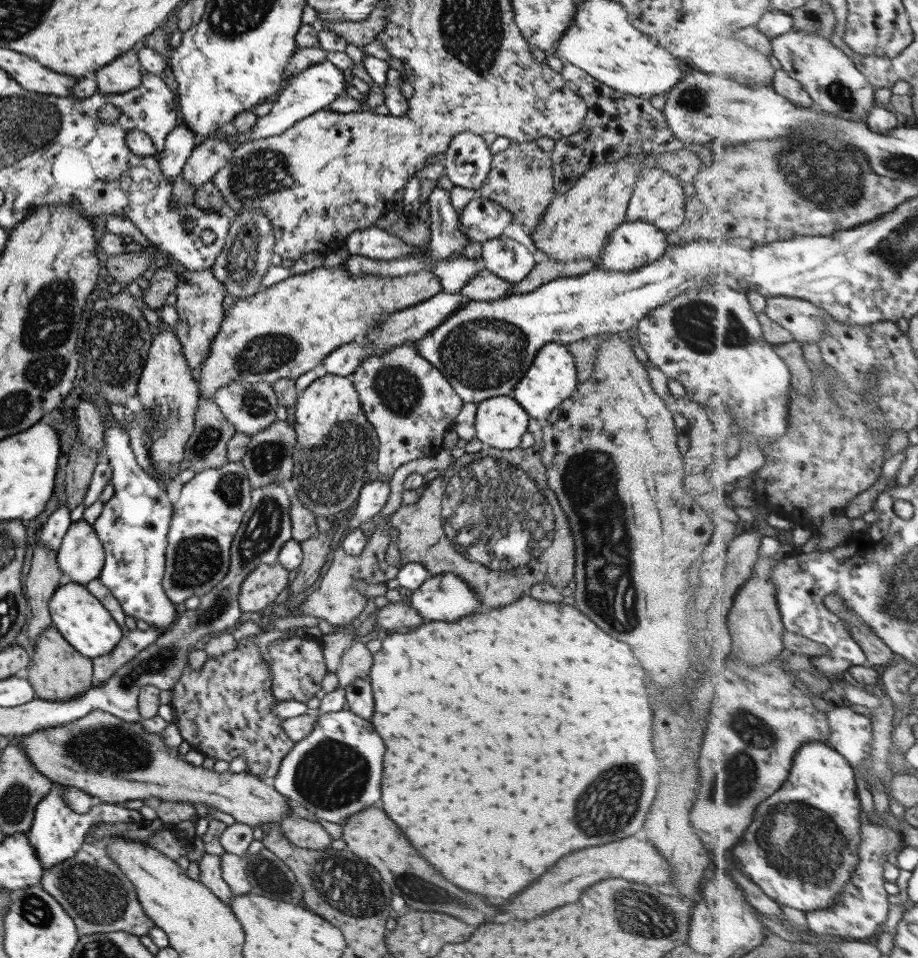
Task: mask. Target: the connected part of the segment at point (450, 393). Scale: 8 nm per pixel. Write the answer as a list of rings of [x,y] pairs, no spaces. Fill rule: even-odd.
[[[406,341],[387,352],[366,356],[350,376],[379,438],[377,471],[382,476],[392,477],[403,464],[438,454],[446,430],[454,426],[465,403],[447,377],[419,355],[415,342]]]

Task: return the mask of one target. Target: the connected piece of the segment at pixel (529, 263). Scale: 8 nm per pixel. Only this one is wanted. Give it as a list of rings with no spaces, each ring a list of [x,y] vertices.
[[[502,235],[482,243],[486,269],[515,285],[524,280],[538,263],[538,256],[508,236]]]

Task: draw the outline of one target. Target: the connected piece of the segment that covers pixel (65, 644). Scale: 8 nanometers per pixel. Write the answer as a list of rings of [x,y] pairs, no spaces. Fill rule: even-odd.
[[[54,626],[46,628],[36,640],[32,657],[32,668],[28,681],[35,691],[36,698],[50,702],[68,702],[92,688],[93,659],[82,656]]]

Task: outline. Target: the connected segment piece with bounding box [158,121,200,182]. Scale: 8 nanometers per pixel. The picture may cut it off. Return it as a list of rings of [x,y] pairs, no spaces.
[[[179,122],[165,138],[163,152],[158,155],[163,173],[174,182],[183,172],[191,152],[199,144],[197,134],[184,122]]]

